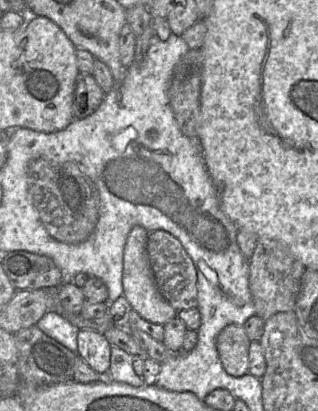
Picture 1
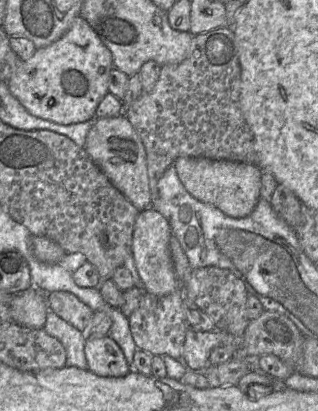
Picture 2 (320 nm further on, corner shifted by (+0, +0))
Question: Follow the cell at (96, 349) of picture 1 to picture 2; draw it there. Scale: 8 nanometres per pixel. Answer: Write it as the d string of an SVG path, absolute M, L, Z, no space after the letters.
M108 335L100 338L87 338L84 352L88 370L98 376L123 377L131 370L122 349Z

